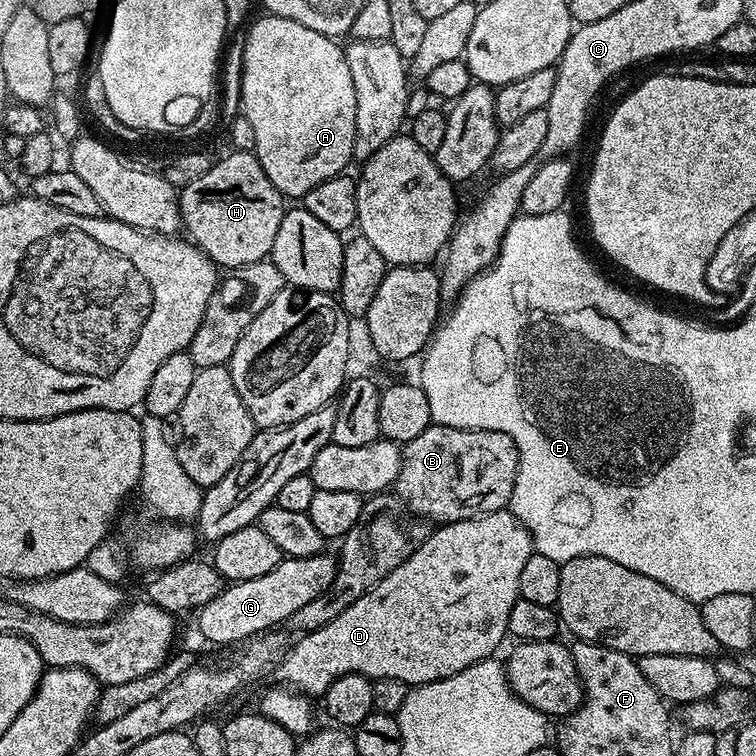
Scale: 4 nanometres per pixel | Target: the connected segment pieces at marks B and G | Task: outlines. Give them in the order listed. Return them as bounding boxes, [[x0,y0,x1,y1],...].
[[394,423,518,525],[199,555,337,645]]

